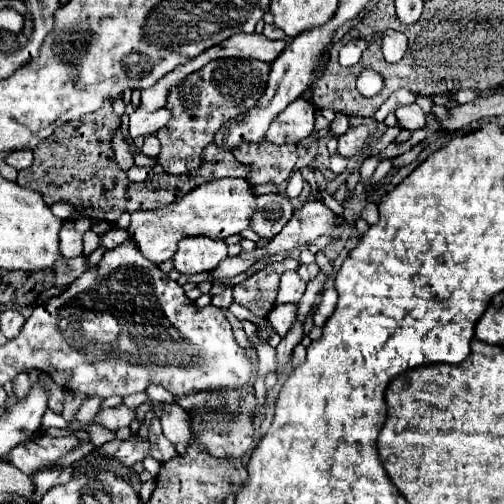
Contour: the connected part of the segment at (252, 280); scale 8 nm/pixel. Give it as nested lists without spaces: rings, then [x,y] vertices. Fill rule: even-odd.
[[[283,258],[279,262],[271,262],[269,272],[257,272],[239,286],[233,287],[235,302],[249,308],[251,314],[259,318],[267,318],[275,306],[275,298],[279,289],[279,276],[287,270],[297,270],[299,262],[295,258]]]

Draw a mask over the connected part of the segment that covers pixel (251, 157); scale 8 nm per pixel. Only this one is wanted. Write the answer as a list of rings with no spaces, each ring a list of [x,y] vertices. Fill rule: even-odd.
[[[263,140],[255,144],[243,144],[241,148],[233,150],[233,154],[237,156],[239,162],[251,166],[247,180],[253,186],[267,184],[267,182],[275,182],[281,186],[295,168],[297,162],[295,150],[297,150],[295,144],[277,146]]]

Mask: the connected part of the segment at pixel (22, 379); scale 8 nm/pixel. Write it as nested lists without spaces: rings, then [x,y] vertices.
[[[19,374],[15,380],[13,380],[13,392],[17,394],[17,398],[25,398],[27,392],[31,388],[31,382],[29,382],[29,374]]]

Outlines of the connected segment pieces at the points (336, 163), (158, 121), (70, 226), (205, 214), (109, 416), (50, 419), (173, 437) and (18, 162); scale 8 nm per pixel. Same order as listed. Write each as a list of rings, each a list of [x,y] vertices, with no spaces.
[[[337,146],[329,148],[329,154],[331,154],[331,170],[333,170],[335,174],[343,172],[347,166],[347,158],[343,158],[343,156],[337,152]]]
[[[137,108],[129,120],[131,120],[131,138],[143,136],[143,134],[155,134],[159,128],[163,128],[169,120],[171,120],[171,112],[169,108],[159,108],[157,112],[145,112],[141,108]]]
[[[77,218],[77,220],[65,220],[61,228],[61,254],[65,258],[81,256],[83,254],[83,234],[91,228],[89,218]]]
[[[221,178],[205,182],[181,200],[159,208],[157,212],[133,212],[129,234],[141,248],[143,256],[155,264],[161,264],[173,258],[177,244],[185,236],[209,236],[215,240],[223,240],[231,234],[239,234],[241,230],[251,226],[253,212],[257,210],[257,194],[249,188],[249,182],[243,178]]]
[[[119,404],[115,408],[103,408],[103,410],[99,410],[93,422],[101,424],[101,426],[105,426],[105,428],[109,428],[109,430],[115,432],[115,430],[119,430],[123,426],[129,426],[133,422],[133,418],[135,418],[135,412],[129,410],[127,406]]]
[[[45,412],[43,416],[43,428],[65,428],[67,422],[61,414],[55,414],[55,412]]]
[[[163,404],[161,408],[161,428],[163,434],[173,444],[189,444],[193,440],[193,430],[187,412],[177,404]]]
[[[17,150],[17,152],[11,152],[5,162],[9,166],[13,166],[15,170],[23,170],[23,168],[29,168],[33,164],[33,152],[31,150]]]

